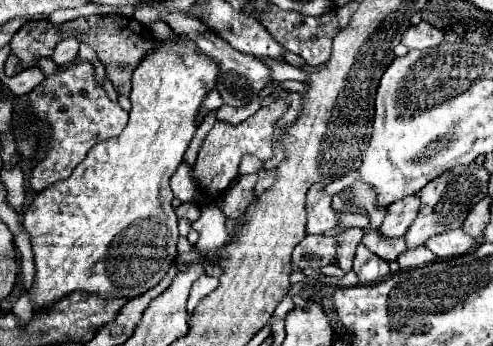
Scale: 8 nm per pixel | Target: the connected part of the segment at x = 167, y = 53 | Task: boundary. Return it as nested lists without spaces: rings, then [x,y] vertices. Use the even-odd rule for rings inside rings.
[[[176,34],[176,40],[168,40],[168,42],[160,42],[146,58],[142,58],[142,62],[136,66],[134,74],[132,74],[132,90],[130,90],[130,102],[132,102],[132,110],[130,110],[130,118],[126,128],[122,130],[120,136],[112,138],[112,140],[104,140],[100,144],[96,144],[90,154],[74,168],[72,176],[64,182],[58,182],[54,186],[48,186],[46,190],[42,190],[34,202],[28,206],[28,210],[24,212],[24,228],[30,234],[30,242],[32,242],[32,250],[34,250],[34,262],[36,262],[36,278],[34,278],[34,286],[28,292],[34,308],[44,308],[56,300],[60,300],[62,296],[68,296],[72,292],[88,292],[88,294],[98,294],[100,298],[138,298],[144,292],[148,292],[150,288],[154,288],[168,272],[168,268],[172,266],[172,262],[176,260],[178,254],[178,218],[174,214],[172,208],[172,190],[170,190],[170,176],[176,172],[176,168],[182,164],[184,160],[184,152],[188,150],[198,126],[198,114],[202,108],[204,98],[208,96],[210,90],[214,90],[216,86],[216,78],[218,78],[218,62],[214,62],[214,58],[210,58],[208,54],[204,54],[202,50],[198,50],[194,46],[194,42],[190,42],[190,38],[186,38],[186,34]]]

